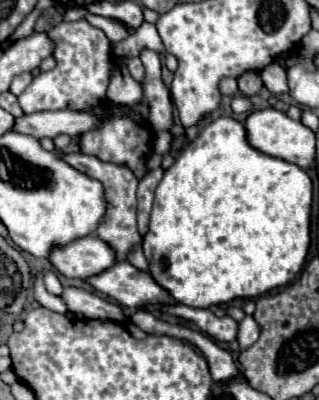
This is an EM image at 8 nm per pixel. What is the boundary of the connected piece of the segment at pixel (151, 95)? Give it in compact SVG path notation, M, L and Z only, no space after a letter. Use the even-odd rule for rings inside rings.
M145 49L139 59L145 65L145 81L143 91L145 91L145 103L149 105L149 123L157 131L171 131L173 119L175 119L175 109L171 101L171 93L161 81L161 61L155 51Z

